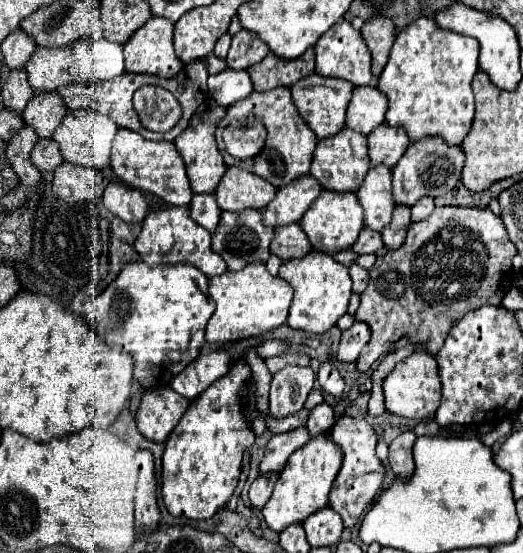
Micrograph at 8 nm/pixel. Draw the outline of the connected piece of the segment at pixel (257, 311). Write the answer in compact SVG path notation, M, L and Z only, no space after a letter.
M247 264L239 272L227 270L221 276L209 278L209 296L215 300L217 308L207 324L205 338L209 342L221 344L239 338L259 336L271 328L285 324L293 292L287 280L279 280L277 276L269 274L265 264Z

